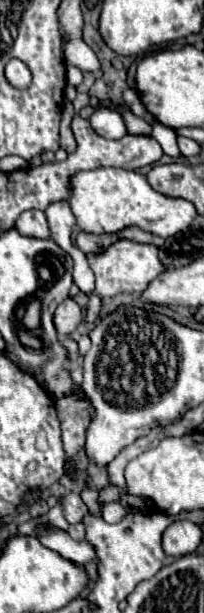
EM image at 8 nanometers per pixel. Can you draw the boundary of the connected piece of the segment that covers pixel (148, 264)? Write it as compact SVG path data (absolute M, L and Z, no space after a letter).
M117 240L101 252L101 256L89 256L89 266L95 272L95 292L99 296L117 296L121 292L143 292L149 282L153 282L161 272L165 272L165 264L157 256L157 246L153 244L139 244L133 240Z

